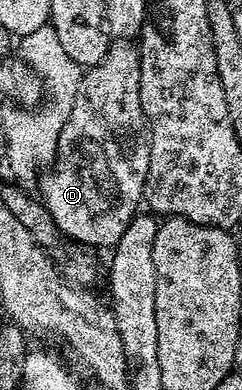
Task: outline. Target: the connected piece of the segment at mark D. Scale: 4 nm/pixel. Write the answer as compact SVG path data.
M131 40L113 42L99 65L82 71L77 96L59 133L55 161L42 175L41 201L64 238L98 248L118 244L143 202L150 143L141 108L138 45Z

